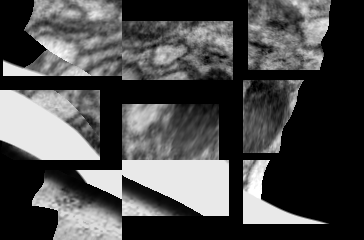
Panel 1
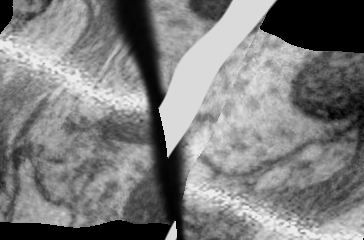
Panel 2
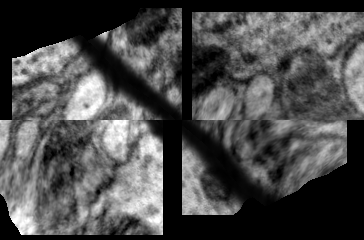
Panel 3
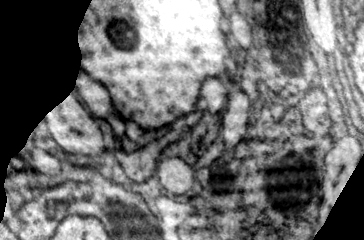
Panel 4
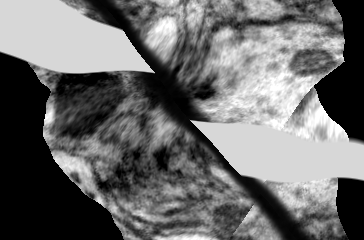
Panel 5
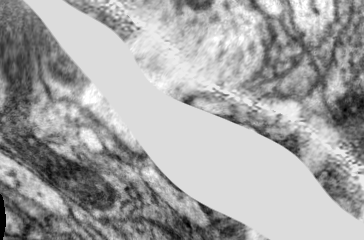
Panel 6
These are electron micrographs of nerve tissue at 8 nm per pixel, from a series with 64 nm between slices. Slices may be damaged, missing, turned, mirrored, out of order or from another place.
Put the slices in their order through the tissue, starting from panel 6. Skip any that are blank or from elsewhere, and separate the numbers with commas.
6, 4, 2, 1, 3, 5

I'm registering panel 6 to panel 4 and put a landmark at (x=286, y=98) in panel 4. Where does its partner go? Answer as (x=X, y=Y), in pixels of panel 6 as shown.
(x=134, y=209)

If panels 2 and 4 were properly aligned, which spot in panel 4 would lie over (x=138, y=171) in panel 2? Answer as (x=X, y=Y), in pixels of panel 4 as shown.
(x=260, y=202)

